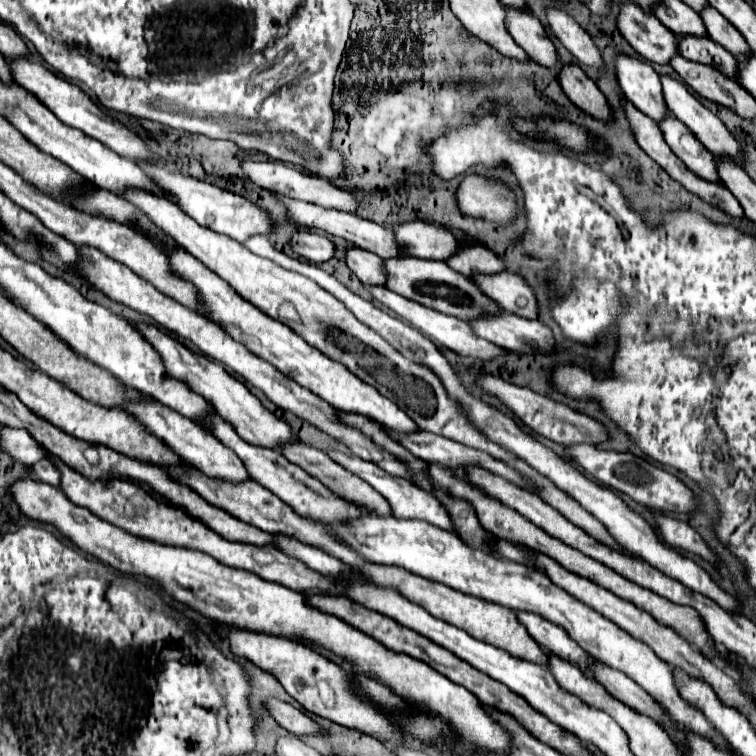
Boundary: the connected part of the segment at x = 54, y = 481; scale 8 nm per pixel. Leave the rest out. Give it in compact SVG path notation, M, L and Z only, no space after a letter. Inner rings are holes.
M42 458L40 462L36 462L30 470L32 470L32 474L36 474L42 482L52 484L52 486L60 486L60 474L56 472L56 466L54 466L48 458Z

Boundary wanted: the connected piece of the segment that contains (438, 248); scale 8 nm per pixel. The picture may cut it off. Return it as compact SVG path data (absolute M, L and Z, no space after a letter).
M408 222L394 228L396 240L408 250L410 256L446 262L458 250L462 240L448 228L432 226L426 222Z

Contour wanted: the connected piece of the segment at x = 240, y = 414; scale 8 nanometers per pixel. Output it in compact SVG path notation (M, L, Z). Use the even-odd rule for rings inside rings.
M142 324L142 326L136 326L136 328L160 352L160 356L162 356L168 372L172 376L178 376L180 380L188 382L190 388L194 388L194 392L200 392L208 402L212 402L214 408L216 408L216 412L218 412L218 416L224 418L228 424L232 424L232 428L236 430L236 434L242 440L246 440L248 444L254 444L254 446L278 450L278 452L286 444L290 444L290 442L296 440L296 434L292 432L292 428L286 422L282 422L280 418L276 418L272 412L268 412L260 404L260 400L242 382L238 382L234 376L230 376L220 364L214 364L206 356L188 350L184 344L180 344L178 340L166 336L164 332L160 332L154 326L144 326Z

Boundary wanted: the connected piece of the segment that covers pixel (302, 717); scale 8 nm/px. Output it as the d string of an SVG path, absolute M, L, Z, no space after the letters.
M266 698L262 700L262 708L268 710L268 714L290 734L322 734L320 726L304 712L296 710L294 706L278 700L278 698Z

